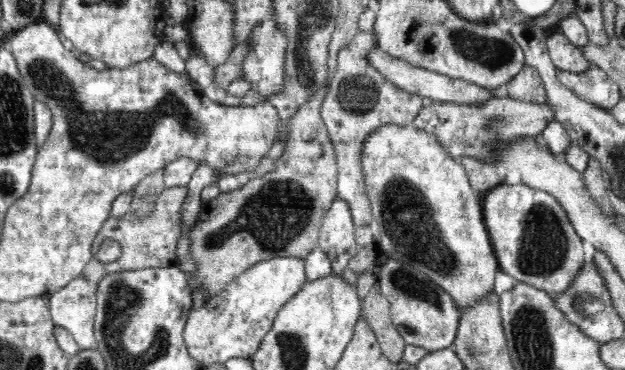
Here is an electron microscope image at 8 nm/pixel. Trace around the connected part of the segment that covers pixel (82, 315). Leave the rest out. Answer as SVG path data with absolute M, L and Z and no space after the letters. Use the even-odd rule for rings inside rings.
M78 275L49 296L48 313L53 325L69 331L80 349L97 349L94 333L97 286Z

